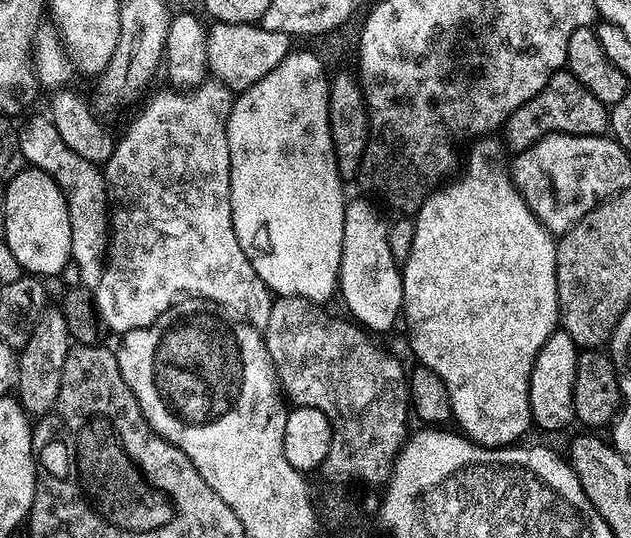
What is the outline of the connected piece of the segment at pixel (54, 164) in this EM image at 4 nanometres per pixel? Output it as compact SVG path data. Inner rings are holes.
M50 116L30 117L26 118L28 121L24 123L23 129L21 125L18 130L23 160L30 168L45 171L57 183L57 187L61 187L69 207L69 227L73 230L71 259L81 271L83 285L93 291L97 283L101 283L109 240L109 206L104 170L83 157L79 151L67 147Z

